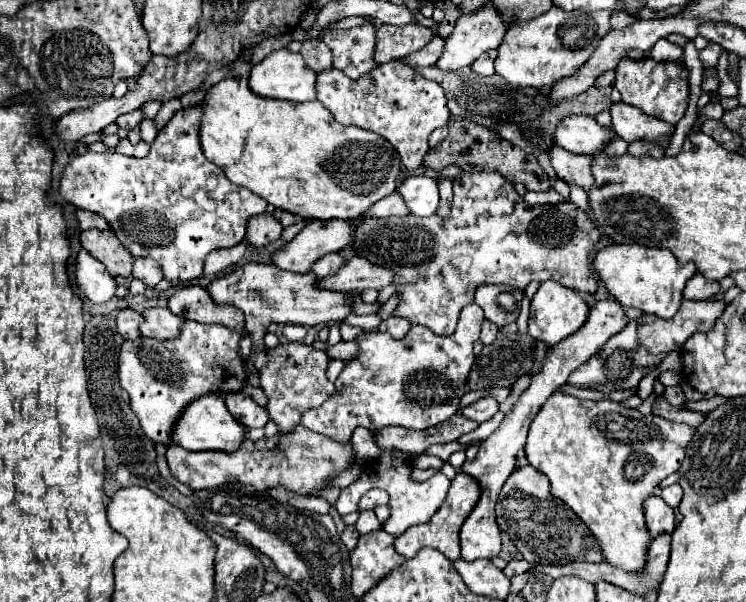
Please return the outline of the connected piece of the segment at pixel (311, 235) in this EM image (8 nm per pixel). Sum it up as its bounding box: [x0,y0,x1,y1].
[271,220,353,274]

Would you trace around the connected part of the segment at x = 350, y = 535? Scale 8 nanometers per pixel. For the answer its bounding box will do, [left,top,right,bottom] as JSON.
[341,526,359,550]

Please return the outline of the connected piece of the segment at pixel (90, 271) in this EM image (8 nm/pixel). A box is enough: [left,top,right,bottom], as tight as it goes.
[77,250,115,302]

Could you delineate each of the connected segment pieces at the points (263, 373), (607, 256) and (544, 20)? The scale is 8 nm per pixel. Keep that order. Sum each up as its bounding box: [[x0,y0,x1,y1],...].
[[259,342,335,432],[593,244,697,318],[495,6,611,86]]

